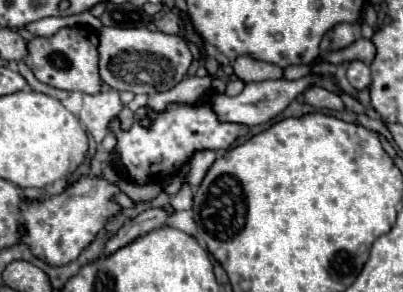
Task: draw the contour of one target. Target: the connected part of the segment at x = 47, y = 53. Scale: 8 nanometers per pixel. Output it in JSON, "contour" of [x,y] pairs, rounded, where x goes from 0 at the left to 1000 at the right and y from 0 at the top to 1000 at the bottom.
{"contour":[[[213,89],[154,96],[124,130],[84,130],[69,144],[69,199],[60,212],[74,226],[84,260],[149,308],[199,308],[213,322],[248,315],[248,253],[243,253],[243,110]]]}

